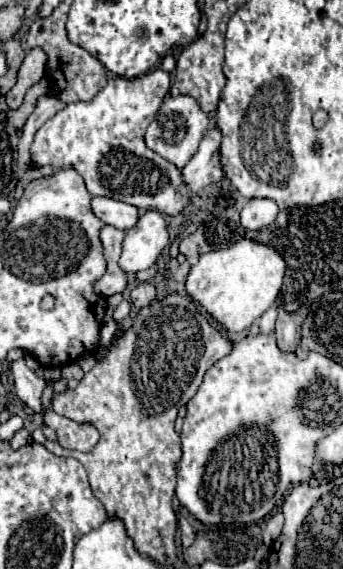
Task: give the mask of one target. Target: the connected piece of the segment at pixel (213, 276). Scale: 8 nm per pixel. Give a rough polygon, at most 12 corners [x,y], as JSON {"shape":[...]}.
{"shape":[[243,238],[203,254],[185,290],[227,332],[275,304],[285,262]]}

